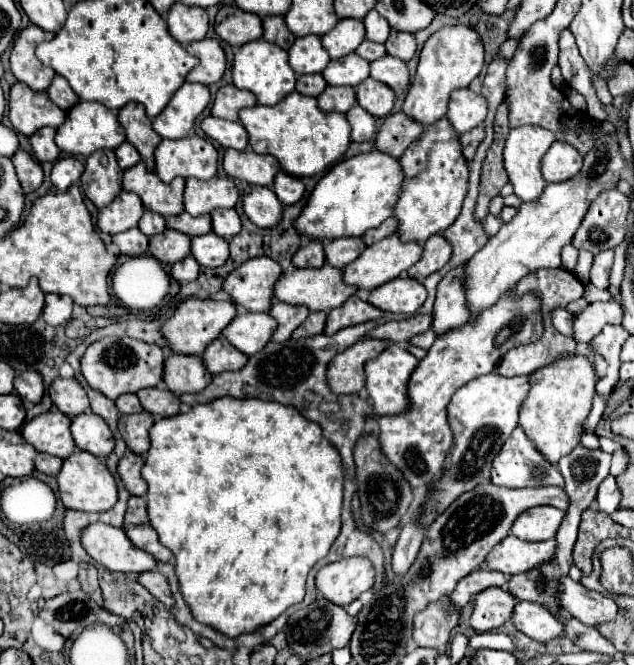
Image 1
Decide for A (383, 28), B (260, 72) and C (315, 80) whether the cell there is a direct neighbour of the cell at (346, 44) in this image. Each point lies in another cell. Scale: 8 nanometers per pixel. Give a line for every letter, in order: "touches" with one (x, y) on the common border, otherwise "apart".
A: touches (364, 28)
B: apart
C: apart

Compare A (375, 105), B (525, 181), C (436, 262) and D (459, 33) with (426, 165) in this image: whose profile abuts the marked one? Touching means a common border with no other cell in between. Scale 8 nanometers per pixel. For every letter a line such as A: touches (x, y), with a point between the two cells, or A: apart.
A: apart
B: apart
C: touches (431, 236)
D: touches (435, 120)

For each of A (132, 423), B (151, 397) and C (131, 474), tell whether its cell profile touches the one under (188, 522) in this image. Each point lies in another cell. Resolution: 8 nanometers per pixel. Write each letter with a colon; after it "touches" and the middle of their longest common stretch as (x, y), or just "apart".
A: touches (149, 436)
B: touches (167, 416)
C: touches (142, 476)

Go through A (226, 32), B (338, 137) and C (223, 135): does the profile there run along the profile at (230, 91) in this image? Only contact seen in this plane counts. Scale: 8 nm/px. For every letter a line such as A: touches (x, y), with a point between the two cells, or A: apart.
A: apart
B: touches (245, 108)
C: touches (224, 118)

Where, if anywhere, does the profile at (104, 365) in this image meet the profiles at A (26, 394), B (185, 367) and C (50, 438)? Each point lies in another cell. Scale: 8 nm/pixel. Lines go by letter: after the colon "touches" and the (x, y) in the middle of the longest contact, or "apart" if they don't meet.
A: apart
B: touches (163, 372)
C: apart

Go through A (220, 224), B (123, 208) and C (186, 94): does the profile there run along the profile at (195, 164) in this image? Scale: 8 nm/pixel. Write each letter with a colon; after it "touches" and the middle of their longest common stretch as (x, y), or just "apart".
A: apart
B: apart
C: touches (176, 138)

